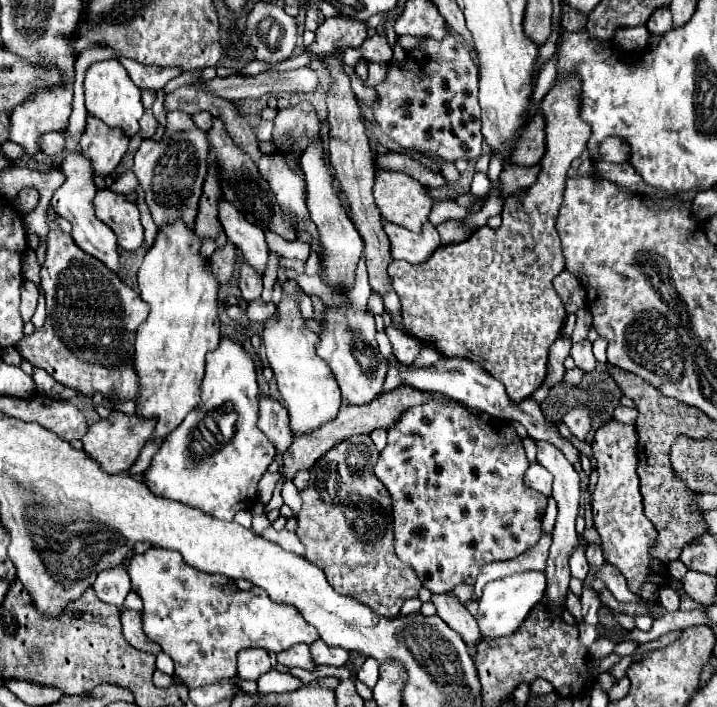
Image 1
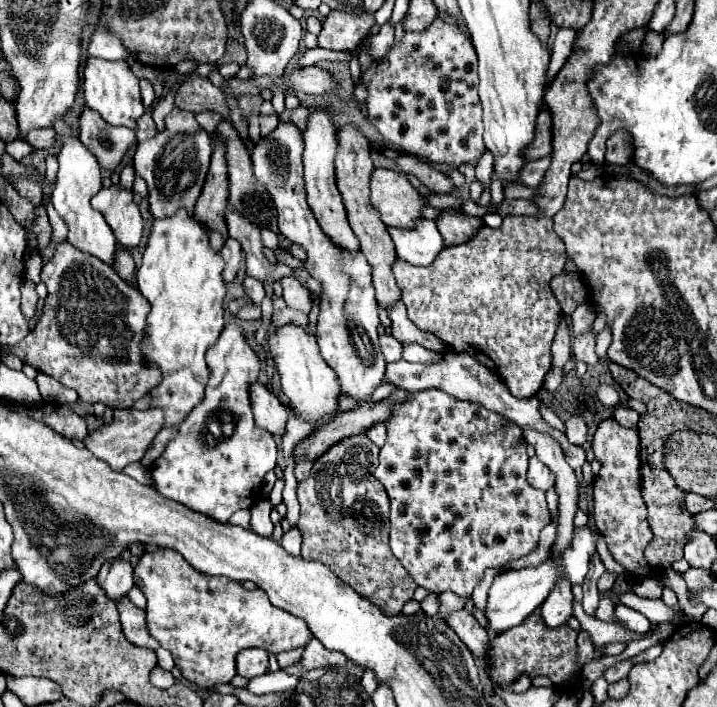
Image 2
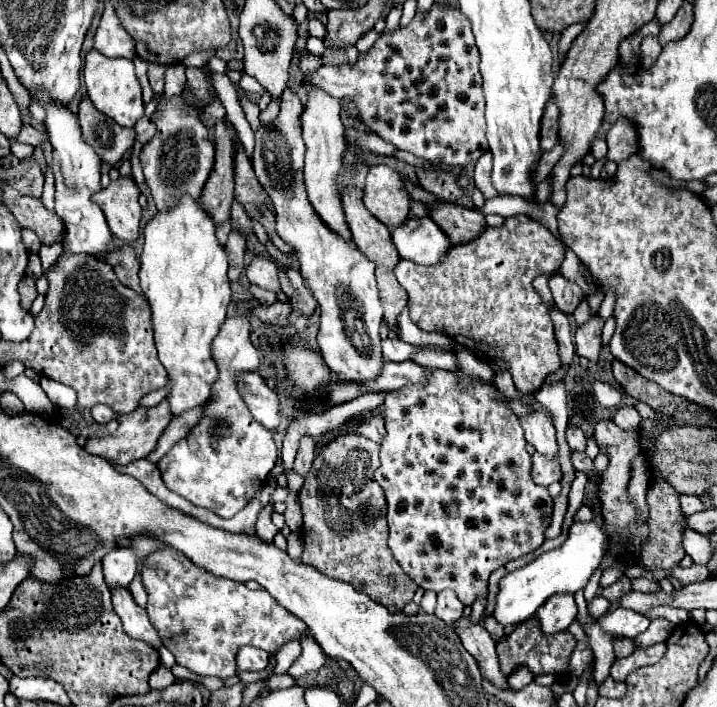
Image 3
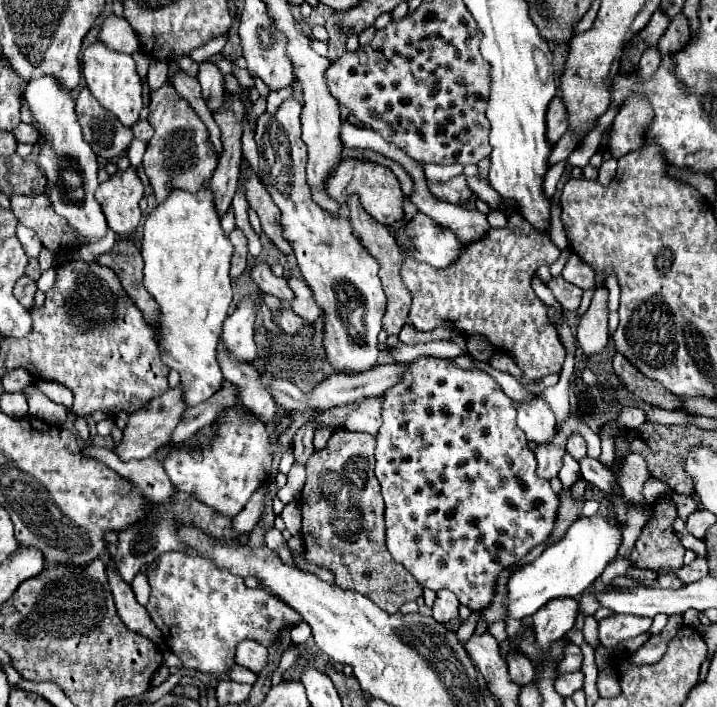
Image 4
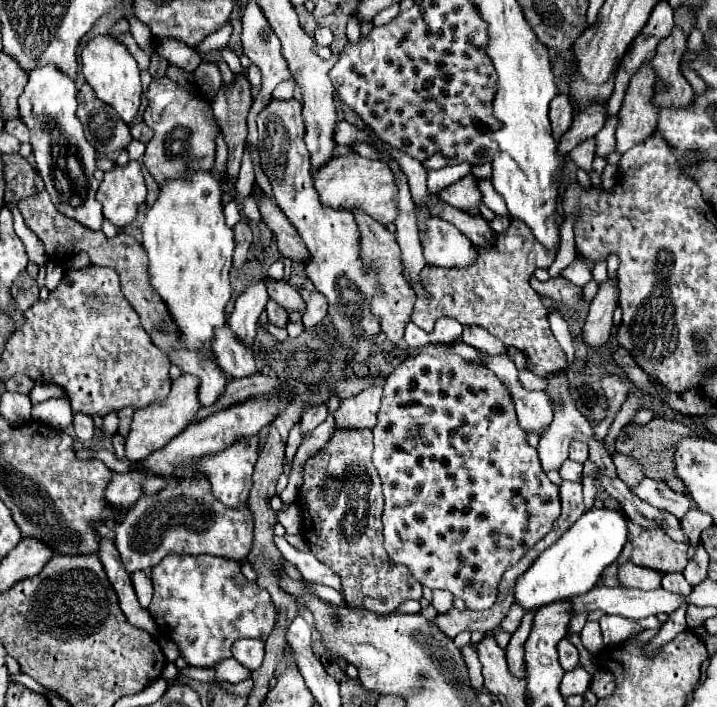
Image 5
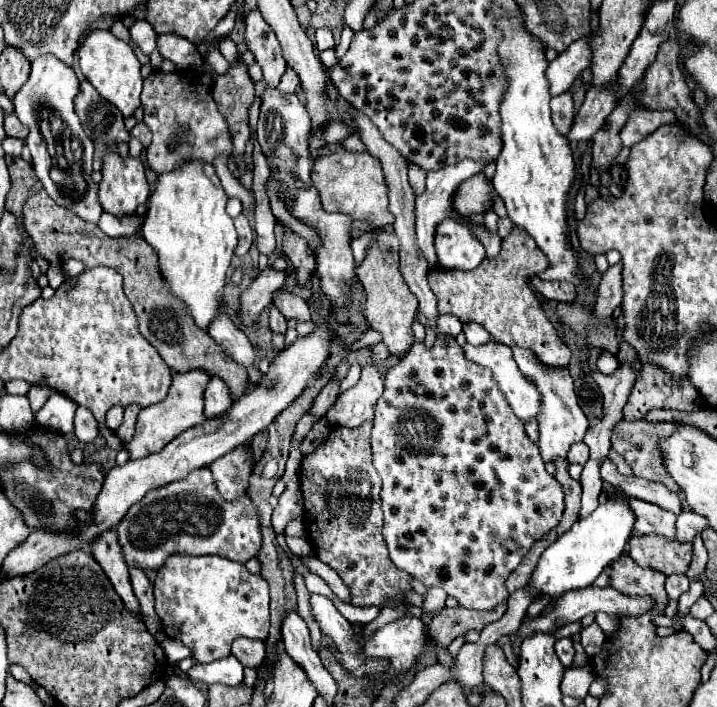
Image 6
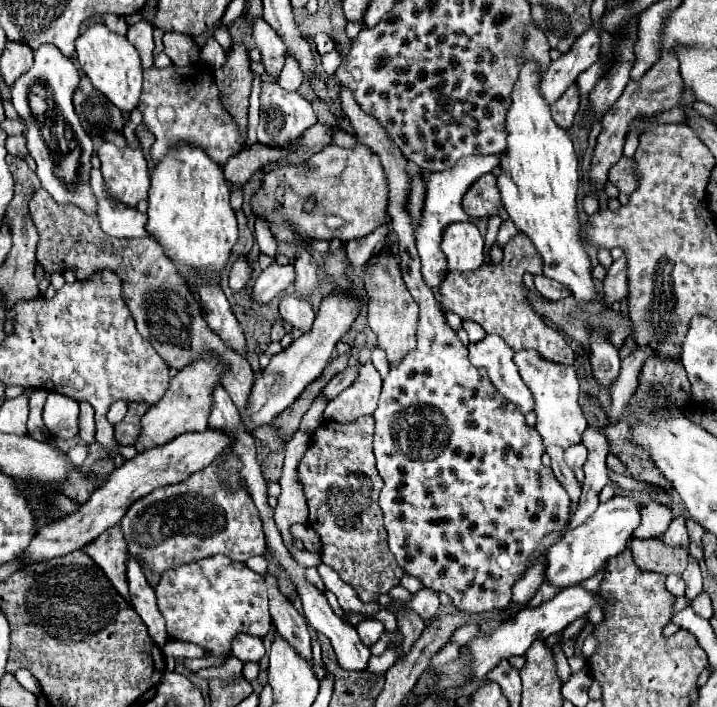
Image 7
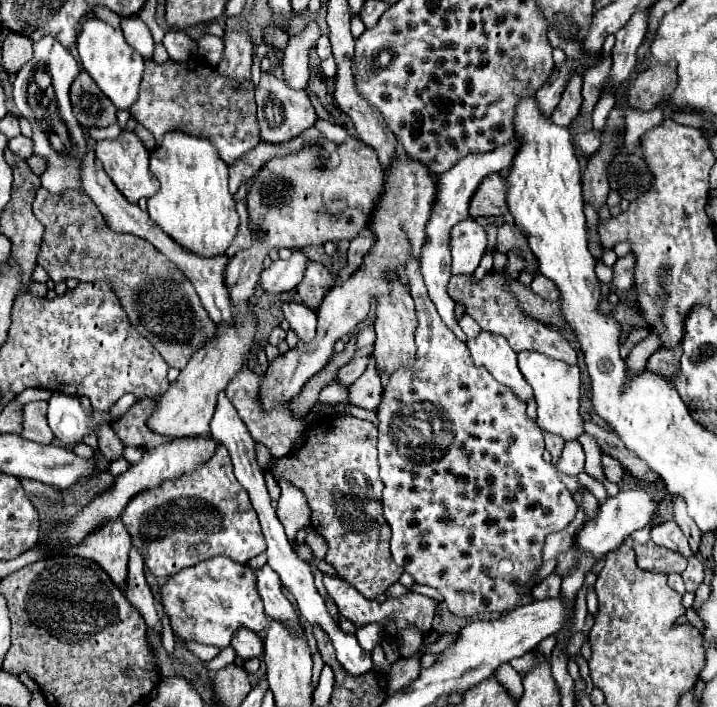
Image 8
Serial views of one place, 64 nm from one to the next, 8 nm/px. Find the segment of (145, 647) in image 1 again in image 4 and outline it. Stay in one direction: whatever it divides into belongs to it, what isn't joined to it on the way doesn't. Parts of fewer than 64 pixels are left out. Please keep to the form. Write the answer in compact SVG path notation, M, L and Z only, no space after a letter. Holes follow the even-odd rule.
M112 560L108 562L106 568L108 568L108 580L110 580L112 594L114 594L116 610L120 614L122 622L130 630L134 630L134 632L150 638L156 644L160 644L162 642L162 632L158 632L158 626L150 620L150 614L146 612L146 608L136 602L136 596L134 596L130 584L126 584L122 580L122 576L118 576L118 572L114 572L116 566L114 566Z

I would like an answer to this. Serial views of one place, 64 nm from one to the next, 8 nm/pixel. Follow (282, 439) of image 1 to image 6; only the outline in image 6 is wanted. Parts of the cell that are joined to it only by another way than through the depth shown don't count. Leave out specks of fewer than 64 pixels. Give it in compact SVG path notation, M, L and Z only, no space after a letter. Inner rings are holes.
M222 302L222 308L218 308L218 320L214 320L214 324L210 324L208 334L210 334L210 336L226 350L226 354L228 354L232 360L236 360L240 366L246 366L246 368L252 366L252 362L254 362L254 350L252 350L246 334L244 334L244 332L234 324L234 320L226 314L224 302Z

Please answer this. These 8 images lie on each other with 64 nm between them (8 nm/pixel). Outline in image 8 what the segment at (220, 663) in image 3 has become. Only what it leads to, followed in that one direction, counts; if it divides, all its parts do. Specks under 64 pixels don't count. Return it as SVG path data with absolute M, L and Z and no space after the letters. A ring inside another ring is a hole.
M216 556L170 576L162 586L162 604L174 634L188 642L226 648L238 628L250 628L259 633L269 626L262 600L256 594L256 578L252 570L226 556Z

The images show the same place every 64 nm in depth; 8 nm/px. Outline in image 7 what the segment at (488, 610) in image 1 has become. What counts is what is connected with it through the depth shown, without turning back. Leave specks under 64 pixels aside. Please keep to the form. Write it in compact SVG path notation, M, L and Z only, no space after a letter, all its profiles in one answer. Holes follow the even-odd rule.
M616 494L608 502L602 502L598 510L582 526L568 532L558 544L550 548L546 578L558 588L580 584L582 580L596 574L596 570L602 568L610 556L616 556L626 548L626 540L632 536L638 524L640 524L640 504L636 500Z

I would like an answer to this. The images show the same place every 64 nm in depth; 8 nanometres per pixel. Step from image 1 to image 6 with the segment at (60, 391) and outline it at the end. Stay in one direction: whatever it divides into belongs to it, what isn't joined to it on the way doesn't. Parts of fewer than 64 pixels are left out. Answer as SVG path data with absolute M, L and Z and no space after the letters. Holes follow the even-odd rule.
M30 388L28 400L30 400L30 406L32 406L32 412L34 412L34 414L38 412L38 408L42 408L42 404L48 400L48 396L50 396L52 392L54 392L52 388Z

